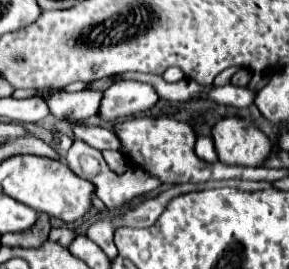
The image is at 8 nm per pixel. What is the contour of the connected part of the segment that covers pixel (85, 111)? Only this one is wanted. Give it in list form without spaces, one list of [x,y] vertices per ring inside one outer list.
[[[79,91],[79,93],[51,93],[49,107],[53,117],[81,123],[99,111],[101,93],[99,91]]]

